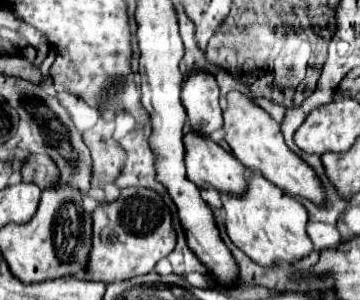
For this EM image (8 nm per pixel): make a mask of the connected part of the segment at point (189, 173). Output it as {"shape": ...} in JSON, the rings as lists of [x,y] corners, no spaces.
{"shape":[[[186,133],[184,135],[184,143],[186,143],[186,177],[196,183],[200,189],[218,189],[220,193],[246,193],[246,167],[234,159],[232,153],[226,153],[220,145],[216,145],[212,139],[208,137],[200,137],[196,133]]]}

